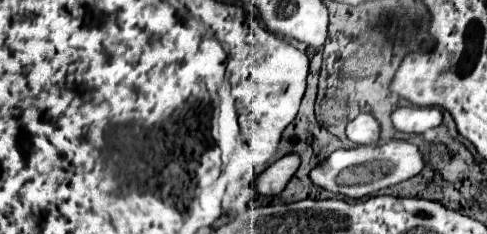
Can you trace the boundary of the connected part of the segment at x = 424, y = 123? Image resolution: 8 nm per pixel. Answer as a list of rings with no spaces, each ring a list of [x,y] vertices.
[[[398,108],[392,114],[394,128],[406,134],[422,134],[442,124],[442,112],[438,108]]]

